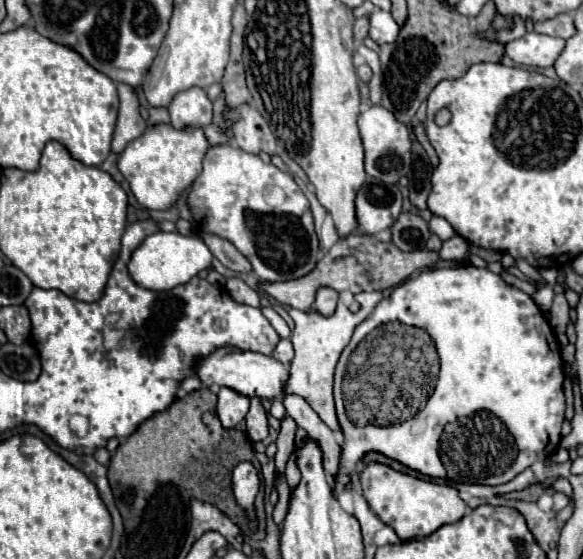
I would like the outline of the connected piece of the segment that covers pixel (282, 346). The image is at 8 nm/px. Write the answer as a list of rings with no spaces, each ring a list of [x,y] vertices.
[[[281,339],[281,341],[279,341],[279,345],[277,345],[277,347],[275,347],[275,351],[273,351],[273,357],[275,357],[277,361],[285,363],[285,365],[289,365],[289,363],[291,363],[293,355],[295,355],[295,351],[293,351],[293,345],[291,345],[291,341],[289,341],[289,339]]]

